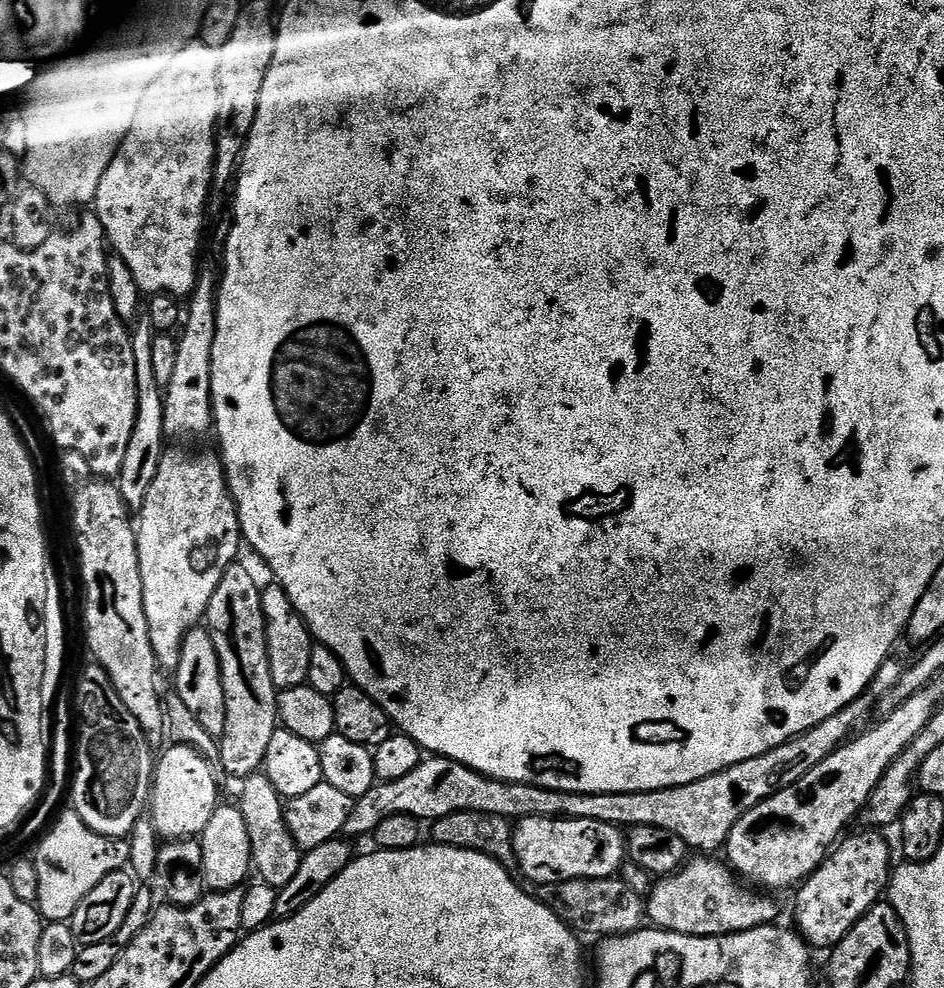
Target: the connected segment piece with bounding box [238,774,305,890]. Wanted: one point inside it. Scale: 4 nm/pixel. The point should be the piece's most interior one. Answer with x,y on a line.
276,857

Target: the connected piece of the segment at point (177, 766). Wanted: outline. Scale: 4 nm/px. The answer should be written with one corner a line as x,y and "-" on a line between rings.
177,743
176,748
169,750
168,754
159,759
156,765
156,774
152,782
152,798
150,801
150,817
156,827
160,838
168,842
183,842
193,838
203,837
210,818
216,813
220,796
220,788
216,785
217,773
193,748

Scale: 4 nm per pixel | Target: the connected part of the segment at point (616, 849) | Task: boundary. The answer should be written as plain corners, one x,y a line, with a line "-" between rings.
526,818
515,825
512,834
515,863
520,864
519,875
543,886
559,886
572,880
611,880
626,863
626,836
612,824
597,820
573,820
571,818

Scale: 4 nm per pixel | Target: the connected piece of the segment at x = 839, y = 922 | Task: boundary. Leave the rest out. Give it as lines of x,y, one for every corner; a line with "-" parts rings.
863,831
857,836
841,839
818,871
812,873
795,893
795,927
813,949
835,948
874,905
881,903
885,895
894,868
892,852
879,831

